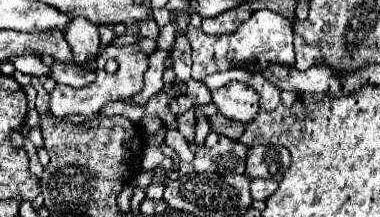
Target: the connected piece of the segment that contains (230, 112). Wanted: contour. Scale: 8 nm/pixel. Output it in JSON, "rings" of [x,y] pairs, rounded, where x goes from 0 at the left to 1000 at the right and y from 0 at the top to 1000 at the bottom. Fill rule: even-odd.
{"rings":[[[608,373],[597,392],[587,392],[582,410],[555,429],[555,465],[566,475],[571,512],[613,558],[639,558],[655,567],[671,521],[682,512],[682,447],[676,429],[645,392],[645,382],[624,382]]]}

